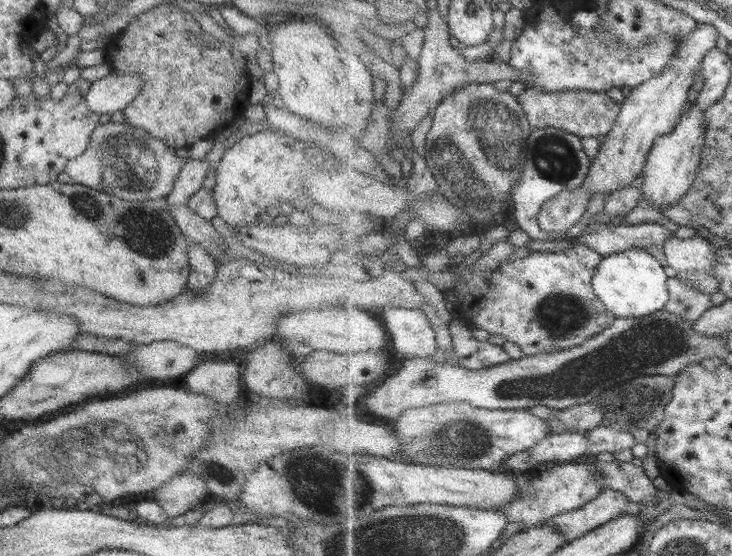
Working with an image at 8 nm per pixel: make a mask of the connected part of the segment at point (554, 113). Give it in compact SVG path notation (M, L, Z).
M534 87L526 88L517 97L521 108L524 108L532 127L555 127L565 129L573 135L589 138L609 135L617 117L620 115L622 104L613 102L604 95L582 94L580 92L541 92Z

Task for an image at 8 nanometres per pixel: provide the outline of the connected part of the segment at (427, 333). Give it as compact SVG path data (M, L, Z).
M385 306L378 312L385 320L394 356L430 359L438 351L436 328L429 324L421 309Z

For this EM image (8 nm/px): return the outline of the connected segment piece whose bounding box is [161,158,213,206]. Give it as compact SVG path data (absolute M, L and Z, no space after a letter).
M188 159L177 173L172 189L161 198L168 206L185 205L189 197L202 187L205 173L213 164L203 159Z

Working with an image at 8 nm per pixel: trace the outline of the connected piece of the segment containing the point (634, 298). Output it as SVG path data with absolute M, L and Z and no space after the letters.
M630 248L602 257L594 274L592 285L596 295L616 318L637 318L663 310L668 303L668 273L653 253L642 248Z

